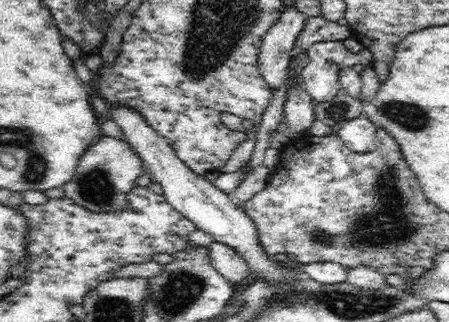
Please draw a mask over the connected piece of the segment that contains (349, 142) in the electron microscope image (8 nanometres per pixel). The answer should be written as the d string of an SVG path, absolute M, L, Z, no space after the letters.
M356 118L346 122L337 136L353 154L369 154L378 146L376 126L368 118Z

